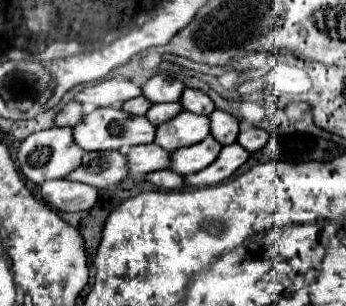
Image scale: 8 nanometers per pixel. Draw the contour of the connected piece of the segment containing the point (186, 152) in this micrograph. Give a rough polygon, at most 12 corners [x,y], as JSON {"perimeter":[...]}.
{"perimeter":[[209,135],[171,153],[171,169],[197,173],[217,159],[223,145]]}

